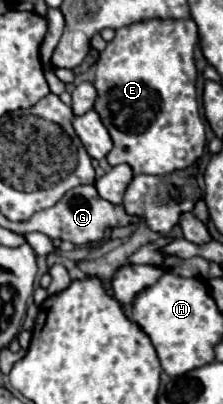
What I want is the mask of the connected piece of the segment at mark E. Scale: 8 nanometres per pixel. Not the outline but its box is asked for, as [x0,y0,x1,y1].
[95,20,205,176]

